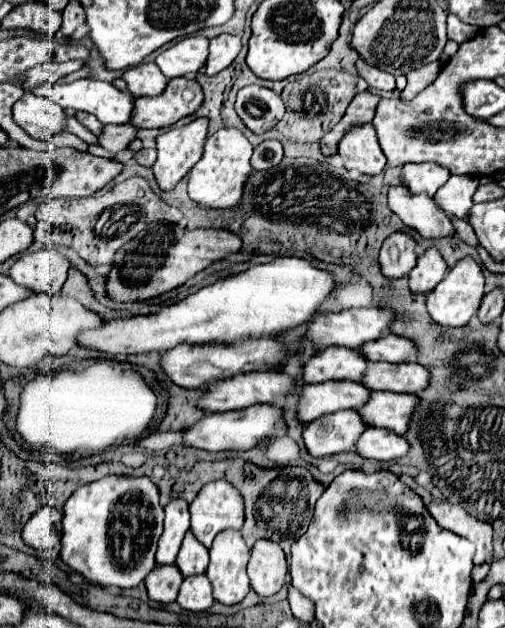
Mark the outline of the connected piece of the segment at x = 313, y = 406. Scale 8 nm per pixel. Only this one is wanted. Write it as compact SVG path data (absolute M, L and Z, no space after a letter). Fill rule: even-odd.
M325 381L305 385L297 403L297 419L299 423L309 423L321 415L357 409L363 405L363 401L367 401L367 397L367 389L355 381Z

